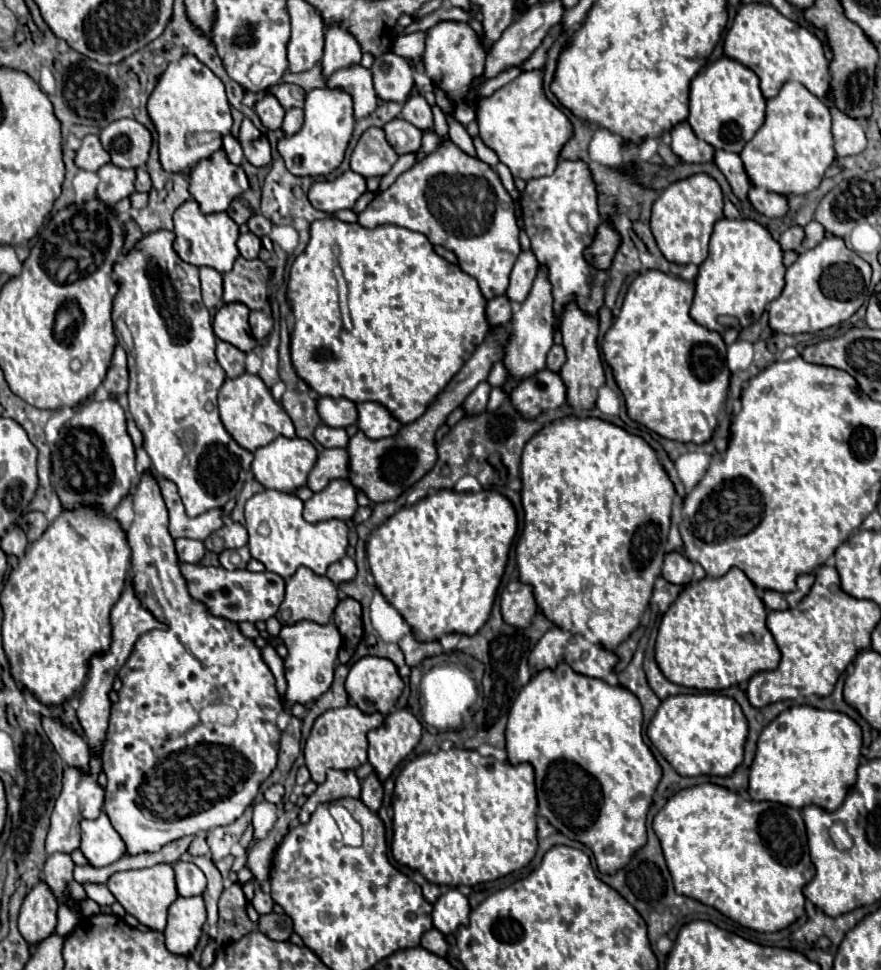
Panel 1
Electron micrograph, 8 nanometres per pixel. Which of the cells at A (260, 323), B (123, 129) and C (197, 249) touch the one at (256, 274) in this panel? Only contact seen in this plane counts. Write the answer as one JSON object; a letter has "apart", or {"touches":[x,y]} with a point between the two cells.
{"A":{"touches":[260,310]},"B":"apart","C":{"touches":[232,266]}}

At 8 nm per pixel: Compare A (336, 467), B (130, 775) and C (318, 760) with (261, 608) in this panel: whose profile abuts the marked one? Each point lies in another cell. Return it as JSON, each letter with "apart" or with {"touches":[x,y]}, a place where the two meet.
{"A":"apart","B":{"touches":[199,601]},"C":"apart"}

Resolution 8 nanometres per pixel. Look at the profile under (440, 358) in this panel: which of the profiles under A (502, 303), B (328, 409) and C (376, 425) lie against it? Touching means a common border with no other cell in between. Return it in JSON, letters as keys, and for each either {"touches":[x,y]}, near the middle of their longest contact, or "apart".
{"A":{"touches":[485,315]},"B":{"touches":[337,397]},"C":{"touches":[383,406]}}

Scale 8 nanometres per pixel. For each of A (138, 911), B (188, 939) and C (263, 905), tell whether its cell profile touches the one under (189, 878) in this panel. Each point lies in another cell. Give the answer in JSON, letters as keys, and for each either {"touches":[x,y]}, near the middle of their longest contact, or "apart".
{"A":{"touches":[174,880]},"B":{"touches":[190,896]},"C":"apart"}

